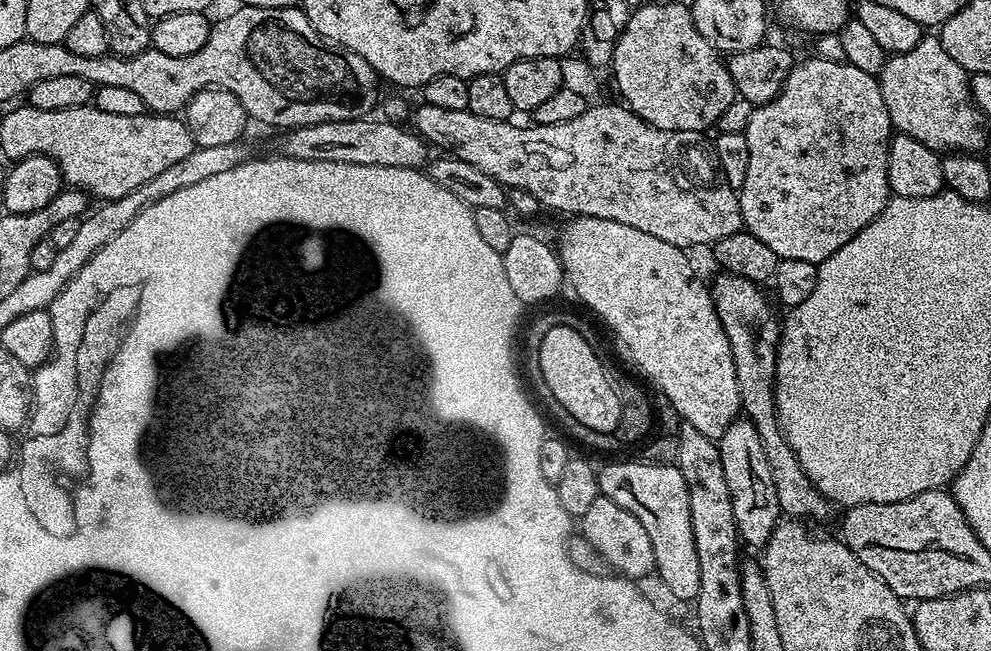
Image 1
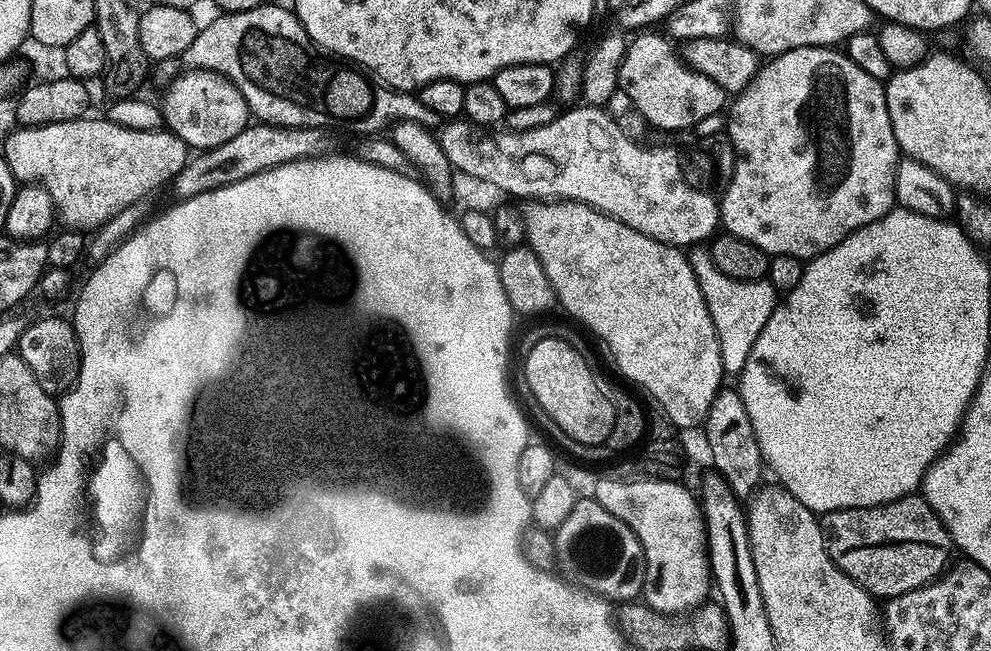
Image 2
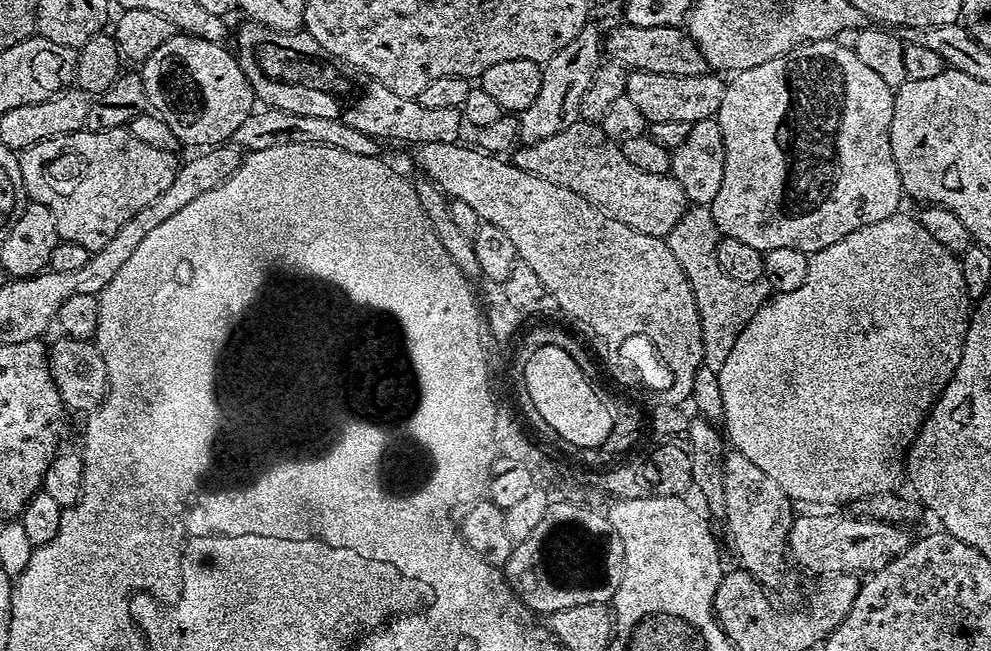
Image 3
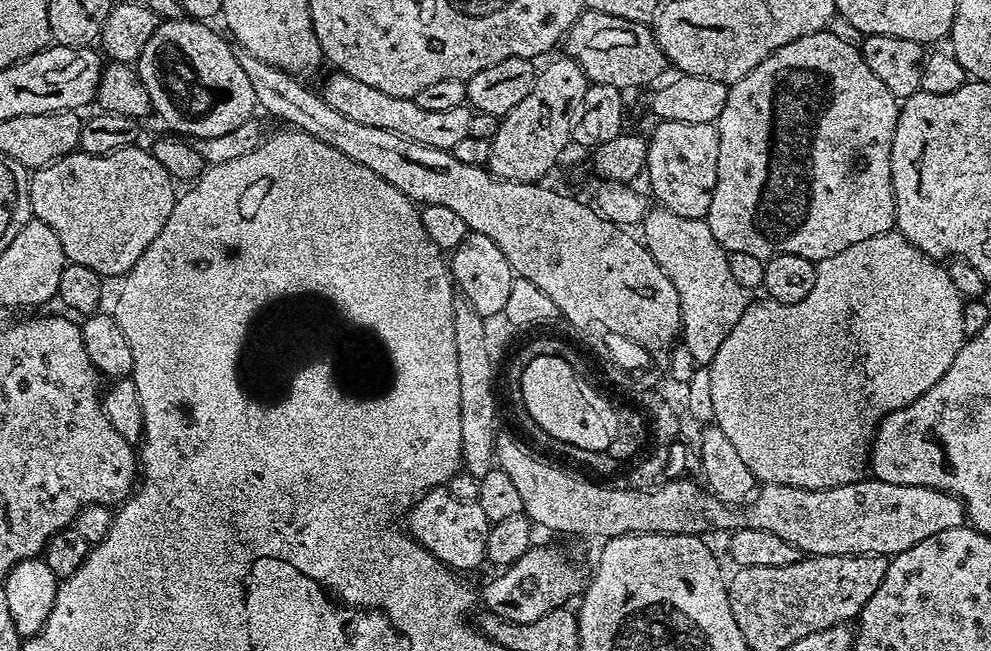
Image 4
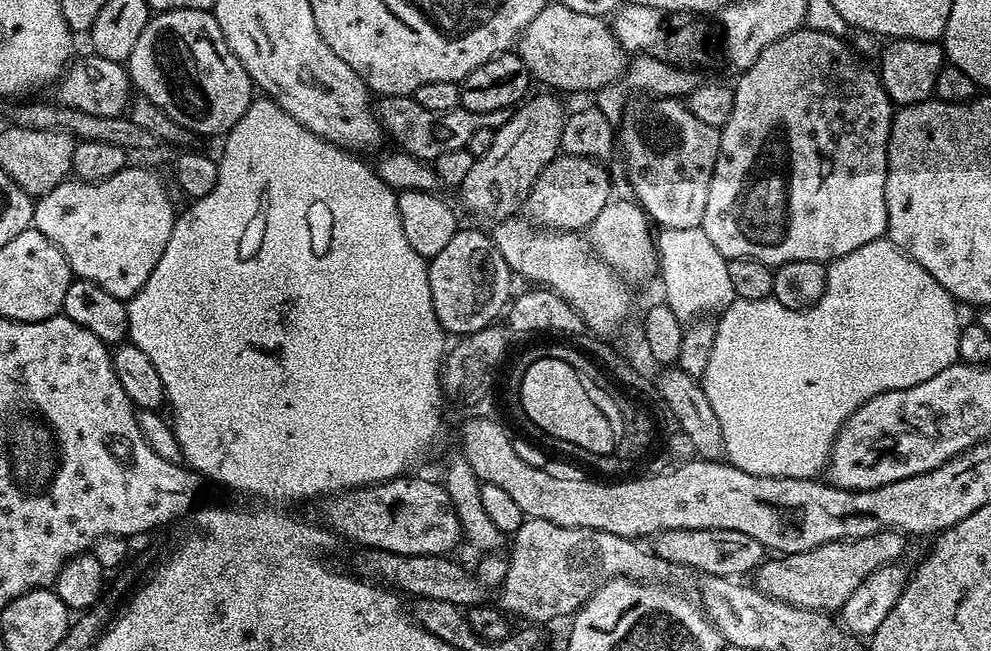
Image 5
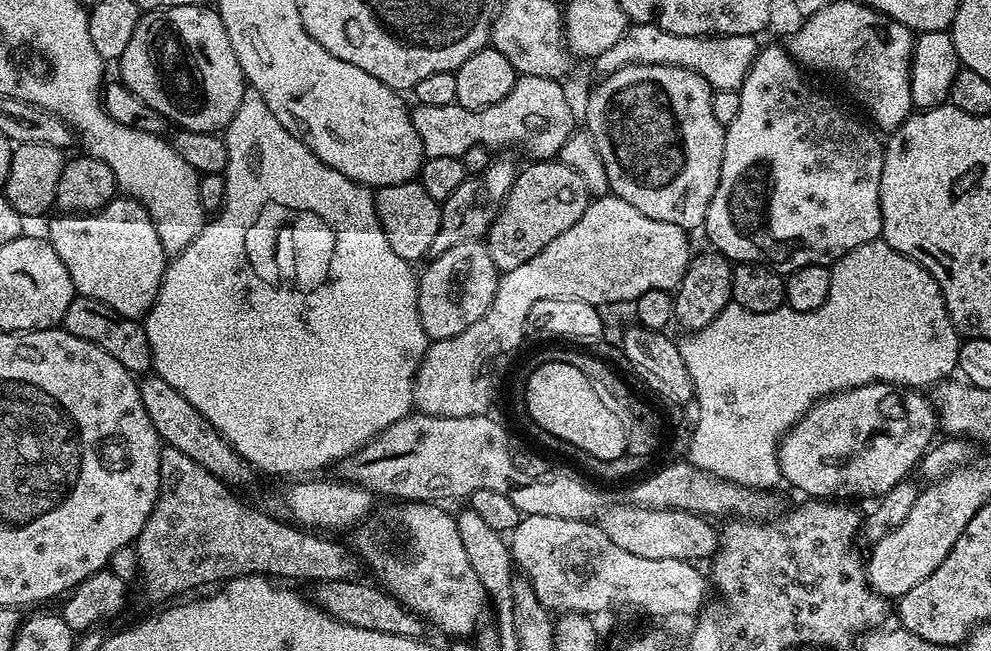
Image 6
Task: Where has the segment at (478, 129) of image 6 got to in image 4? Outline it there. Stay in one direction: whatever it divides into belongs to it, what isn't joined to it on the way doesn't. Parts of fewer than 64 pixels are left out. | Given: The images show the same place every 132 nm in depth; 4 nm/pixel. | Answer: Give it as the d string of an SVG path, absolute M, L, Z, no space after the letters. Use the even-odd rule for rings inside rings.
M329 71L324 80L322 95L324 100L334 106L346 118L354 122L363 122L366 126L378 126L378 130L390 130L402 138L410 138L414 142L422 142L426 146L451 149L460 139L466 138L470 130L471 107L455 108L454 110L431 111L422 110L415 99L394 98L390 94L382 94L382 90L374 90L366 86L366 82L358 82L358 78L350 78L345 72Z

